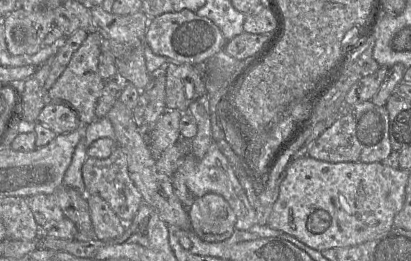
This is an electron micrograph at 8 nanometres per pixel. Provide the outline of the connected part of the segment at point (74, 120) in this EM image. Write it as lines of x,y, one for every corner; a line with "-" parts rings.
50,101
44,105
38,115
37,122
49,128
57,135
70,133
81,128
81,122
74,109
64,103

